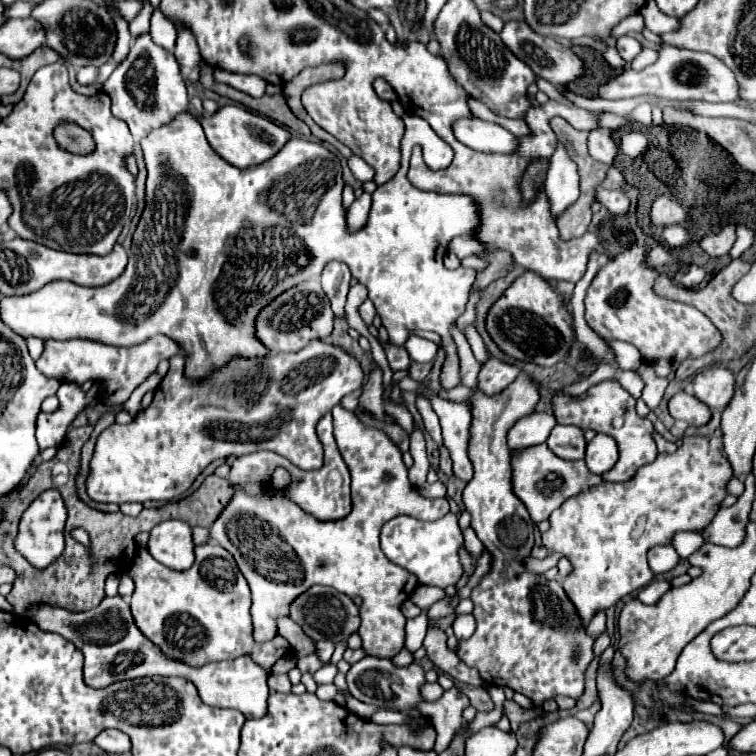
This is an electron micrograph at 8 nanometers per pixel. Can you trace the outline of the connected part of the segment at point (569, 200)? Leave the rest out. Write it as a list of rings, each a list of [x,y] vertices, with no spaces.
[[[558,143],[556,153],[550,159],[548,177],[546,177],[546,195],[550,199],[554,217],[578,199],[576,163],[570,161],[564,145],[560,145],[560,143]]]

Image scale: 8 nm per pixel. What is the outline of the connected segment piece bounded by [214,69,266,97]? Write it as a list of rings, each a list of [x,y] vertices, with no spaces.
[[[218,69],[214,73],[214,77],[242,93],[248,93],[252,97],[262,97],[264,95],[264,89],[266,89],[266,81],[258,75],[238,75],[238,73],[228,73],[228,71],[222,71]]]

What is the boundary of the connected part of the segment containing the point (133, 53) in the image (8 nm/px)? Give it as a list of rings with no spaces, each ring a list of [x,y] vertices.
[[[150,33],[138,35],[134,39],[128,57],[104,83],[104,91],[112,99],[112,113],[126,121],[136,141],[144,139],[144,135],[148,135],[152,129],[168,123],[172,117],[188,109],[188,95],[178,63],[170,51],[152,41]]]

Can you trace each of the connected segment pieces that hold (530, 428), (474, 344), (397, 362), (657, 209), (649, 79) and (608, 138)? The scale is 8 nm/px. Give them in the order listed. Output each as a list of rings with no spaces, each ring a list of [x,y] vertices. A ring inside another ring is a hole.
[[[534,411],[524,419],[518,419],[514,427],[508,431],[508,447],[522,449],[530,445],[540,445],[548,439],[552,427],[556,425],[556,417],[544,411]]]
[[[472,325],[466,329],[466,337],[470,339],[470,347],[472,347],[472,351],[474,351],[474,357],[476,357],[476,361],[478,361],[478,363],[484,363],[484,361],[488,361],[488,359],[490,359],[490,355],[486,353],[486,347],[484,347],[482,339],[480,339],[480,335],[476,333],[476,329],[474,329]]]
[[[388,341],[382,343],[382,347],[384,347],[386,359],[388,359],[388,365],[392,371],[410,371],[410,357],[404,347],[396,347]]]
[[[660,196],[652,205],[652,223],[666,227],[673,223],[680,224],[688,218],[690,207],[684,207],[674,198]]]
[[[664,45],[654,65],[646,67],[644,71],[626,69],[622,75],[610,79],[606,85],[598,89],[598,95],[602,99],[624,99],[624,97],[636,97],[636,95],[646,95],[646,93],[664,97],[664,99],[676,99],[676,101],[702,99],[710,103],[720,103],[720,101],[738,99],[738,83],[736,83],[734,73],[714,55]]]
[[[597,128],[591,131],[587,143],[592,158],[596,160],[600,158],[600,163],[606,163],[606,165],[612,163],[614,155],[618,151],[618,147],[616,147],[616,143],[612,139],[612,129]]]

